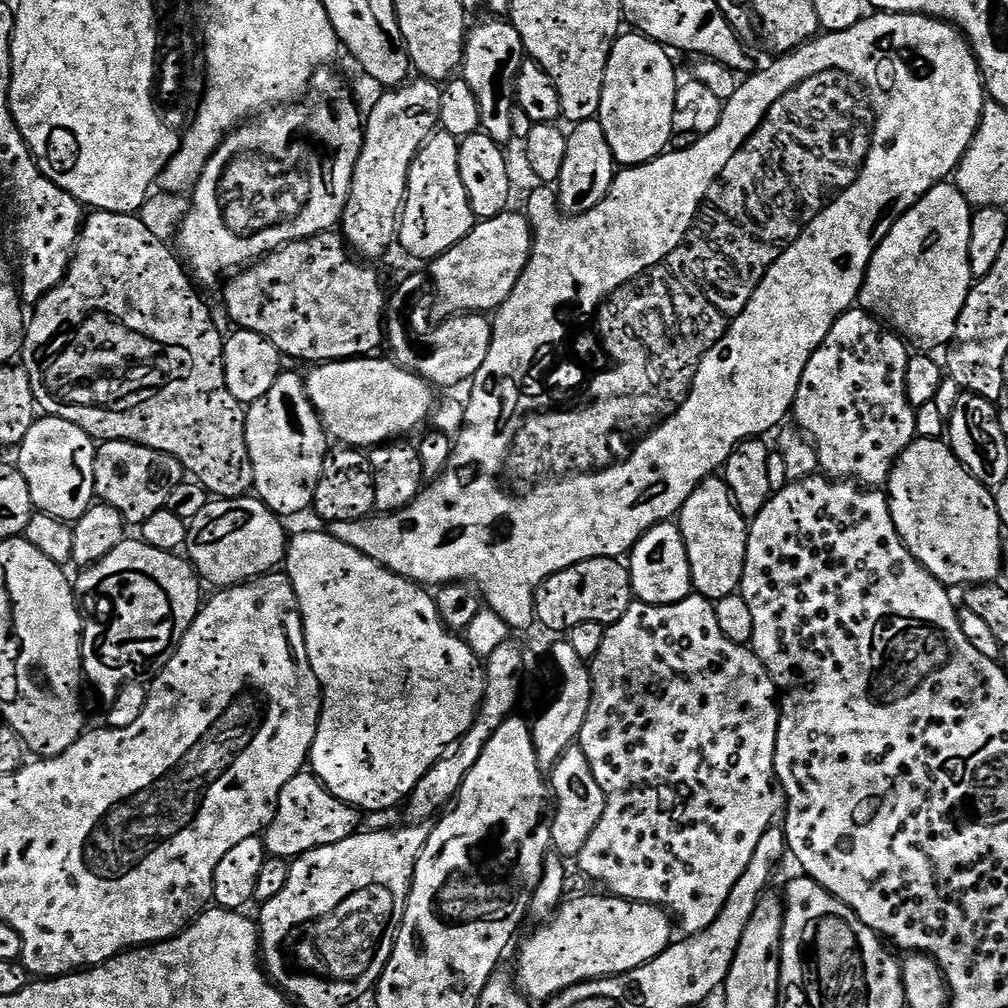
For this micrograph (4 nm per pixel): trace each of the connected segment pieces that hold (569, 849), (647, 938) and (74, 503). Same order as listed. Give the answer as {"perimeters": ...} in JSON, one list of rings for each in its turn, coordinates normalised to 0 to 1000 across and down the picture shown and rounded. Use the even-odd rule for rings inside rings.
{"perimeters":[[[[573,740],[563,742],[558,748],[555,756],[546,763],[546,786],[552,790],[552,807],[546,810],[546,824],[548,826],[548,841],[557,850],[574,850],[577,839],[585,827],[589,827],[589,819],[599,807],[599,789],[597,780],[589,772],[589,768],[583,759],[579,745]]],[[[571,889],[561,892],[551,906],[520,933],[510,972],[525,993],[543,994],[555,984],[583,972],[616,968],[653,950],[668,936],[669,913],[651,897],[617,893],[614,889]]],[[[41,412],[30,423],[26,435],[18,441],[20,448],[14,453],[14,459],[19,464],[22,474],[26,474],[26,482],[30,482],[30,494],[33,505],[42,510],[50,510],[50,514],[74,518],[85,510],[85,506],[91,503],[96,495],[93,482],[93,458],[95,457],[96,438],[91,436],[85,427],[73,423],[73,419],[65,419],[65,415]]]]}

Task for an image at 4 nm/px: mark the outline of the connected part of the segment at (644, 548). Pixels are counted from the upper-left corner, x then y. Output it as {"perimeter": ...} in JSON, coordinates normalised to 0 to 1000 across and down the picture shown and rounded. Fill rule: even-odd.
{"perimeter":[[[656,518],[627,543],[625,549],[627,589],[637,599],[672,599],[688,590],[685,554],[681,554],[681,538],[674,519]]]}

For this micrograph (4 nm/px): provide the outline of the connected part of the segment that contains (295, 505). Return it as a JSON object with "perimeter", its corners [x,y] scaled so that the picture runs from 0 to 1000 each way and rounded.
{"perimeter":[[[279,368],[272,383],[268,383],[268,387],[264,387],[264,391],[256,395],[256,399],[245,402],[242,418],[244,442],[252,466],[253,491],[271,510],[279,514],[307,507],[312,498],[312,490],[315,486],[315,478],[319,474],[321,454],[327,447],[327,434],[321,427],[321,420],[313,410],[313,403],[308,399],[303,374],[294,369]]]}

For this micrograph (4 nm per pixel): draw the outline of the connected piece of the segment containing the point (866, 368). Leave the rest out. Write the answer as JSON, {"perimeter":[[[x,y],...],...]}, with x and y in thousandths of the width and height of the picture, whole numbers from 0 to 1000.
{"perimeter":[[[846,304],[827,319],[823,331],[808,347],[792,391],[788,395],[785,412],[790,413],[789,424],[797,429],[810,444],[813,467],[826,476],[839,476],[869,486],[880,481],[881,471],[889,455],[904,442],[909,431],[909,406],[899,395],[899,363],[903,345],[884,325],[852,304]]]}

